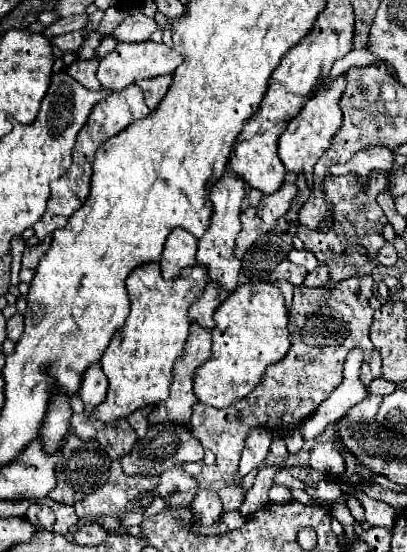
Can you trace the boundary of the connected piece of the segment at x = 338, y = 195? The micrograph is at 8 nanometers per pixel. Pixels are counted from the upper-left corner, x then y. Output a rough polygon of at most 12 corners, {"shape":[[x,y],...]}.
{"shape":[[388,176],[324,178],[332,232],[308,234],[336,280],[372,274],[388,222]]}

